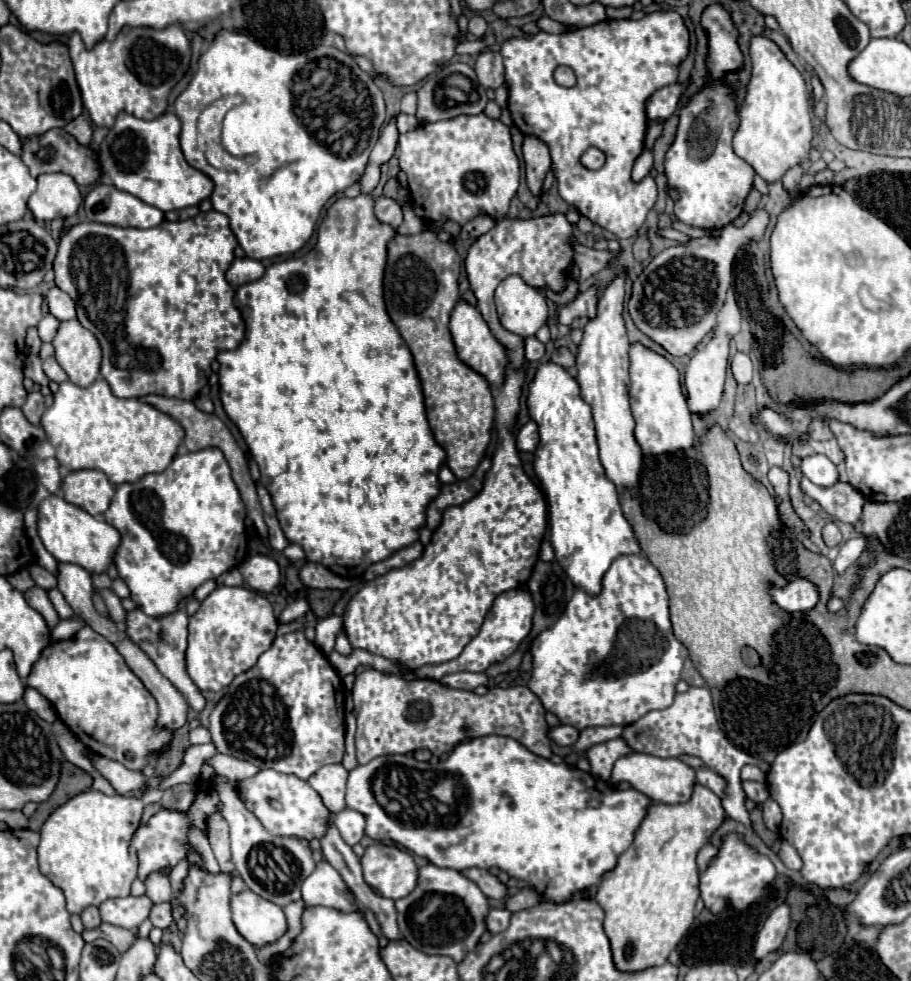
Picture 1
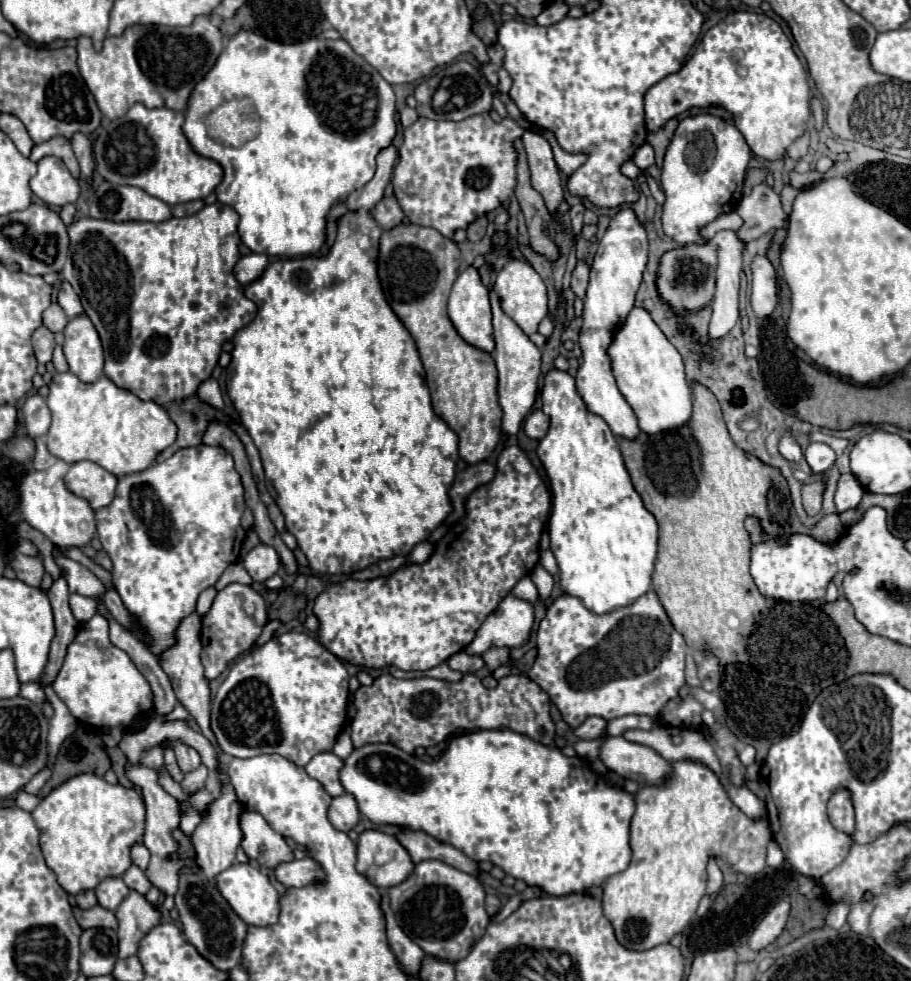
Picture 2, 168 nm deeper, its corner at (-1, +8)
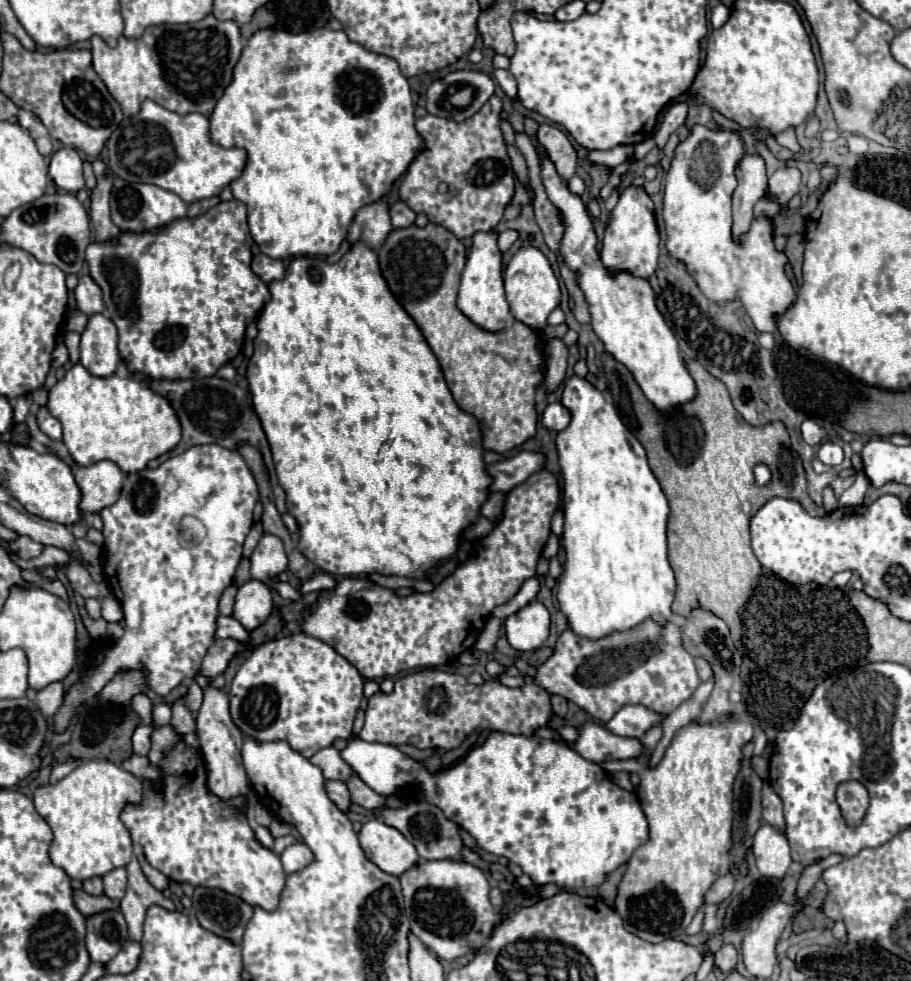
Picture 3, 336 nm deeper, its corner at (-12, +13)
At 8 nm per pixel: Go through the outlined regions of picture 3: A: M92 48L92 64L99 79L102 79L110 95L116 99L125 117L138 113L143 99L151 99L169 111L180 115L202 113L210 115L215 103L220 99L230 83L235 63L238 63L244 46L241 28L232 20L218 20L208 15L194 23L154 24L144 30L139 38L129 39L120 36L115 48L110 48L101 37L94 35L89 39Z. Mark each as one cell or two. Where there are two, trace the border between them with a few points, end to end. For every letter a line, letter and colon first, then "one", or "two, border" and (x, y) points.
A: one

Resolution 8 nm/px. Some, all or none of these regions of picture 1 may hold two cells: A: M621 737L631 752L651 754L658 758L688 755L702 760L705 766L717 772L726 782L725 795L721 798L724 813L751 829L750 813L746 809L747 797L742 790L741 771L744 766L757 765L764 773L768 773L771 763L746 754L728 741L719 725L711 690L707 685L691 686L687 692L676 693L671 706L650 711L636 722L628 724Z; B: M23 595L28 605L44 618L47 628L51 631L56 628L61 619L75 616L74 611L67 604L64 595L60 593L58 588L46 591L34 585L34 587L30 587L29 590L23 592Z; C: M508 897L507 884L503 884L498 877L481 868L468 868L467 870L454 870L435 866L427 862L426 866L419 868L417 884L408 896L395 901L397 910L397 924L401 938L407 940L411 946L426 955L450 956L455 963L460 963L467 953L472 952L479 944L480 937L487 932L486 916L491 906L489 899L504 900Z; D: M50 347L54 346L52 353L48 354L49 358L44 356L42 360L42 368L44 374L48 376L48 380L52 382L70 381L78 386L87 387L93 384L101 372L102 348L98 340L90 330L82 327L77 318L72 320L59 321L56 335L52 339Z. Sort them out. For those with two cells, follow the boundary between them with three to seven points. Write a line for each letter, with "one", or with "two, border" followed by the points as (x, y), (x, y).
A: one
B: two, border (47, 591), (47, 598), (61, 618)
C: two, border (461, 873), (468, 877), (488, 899)
D: two, border (52, 353), (52, 356), (69, 380)

